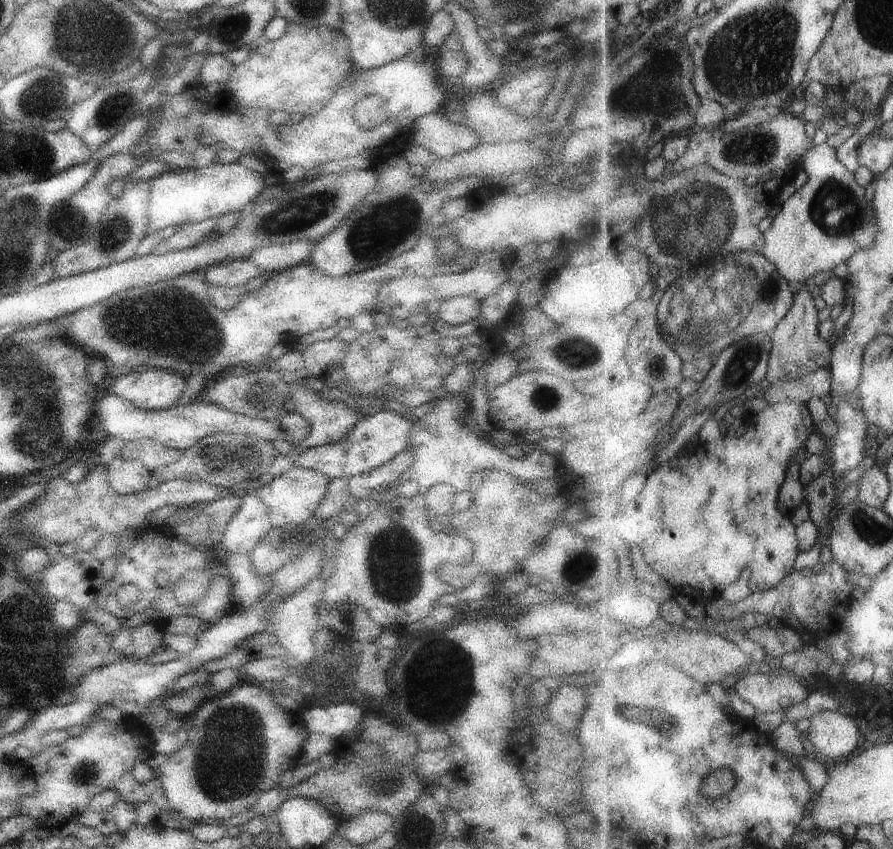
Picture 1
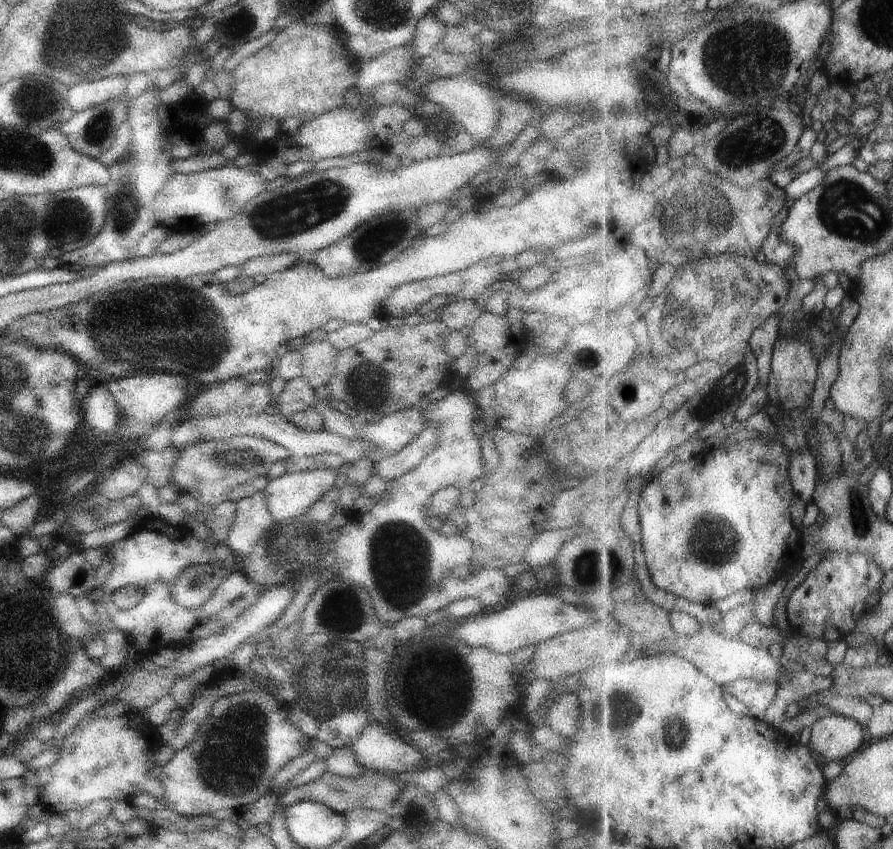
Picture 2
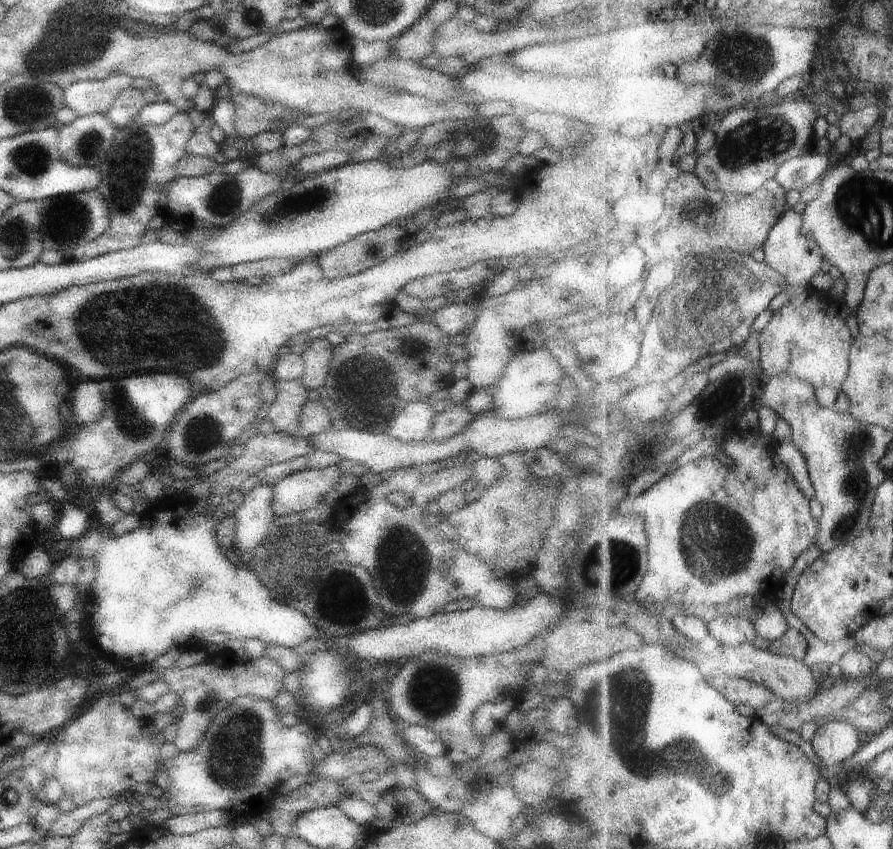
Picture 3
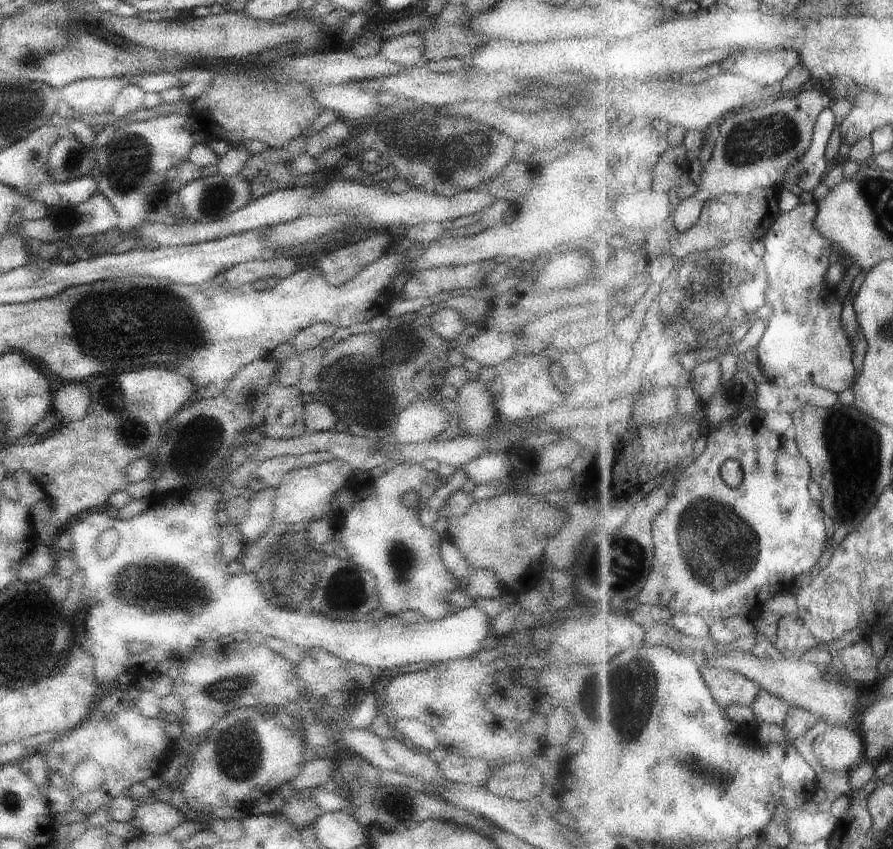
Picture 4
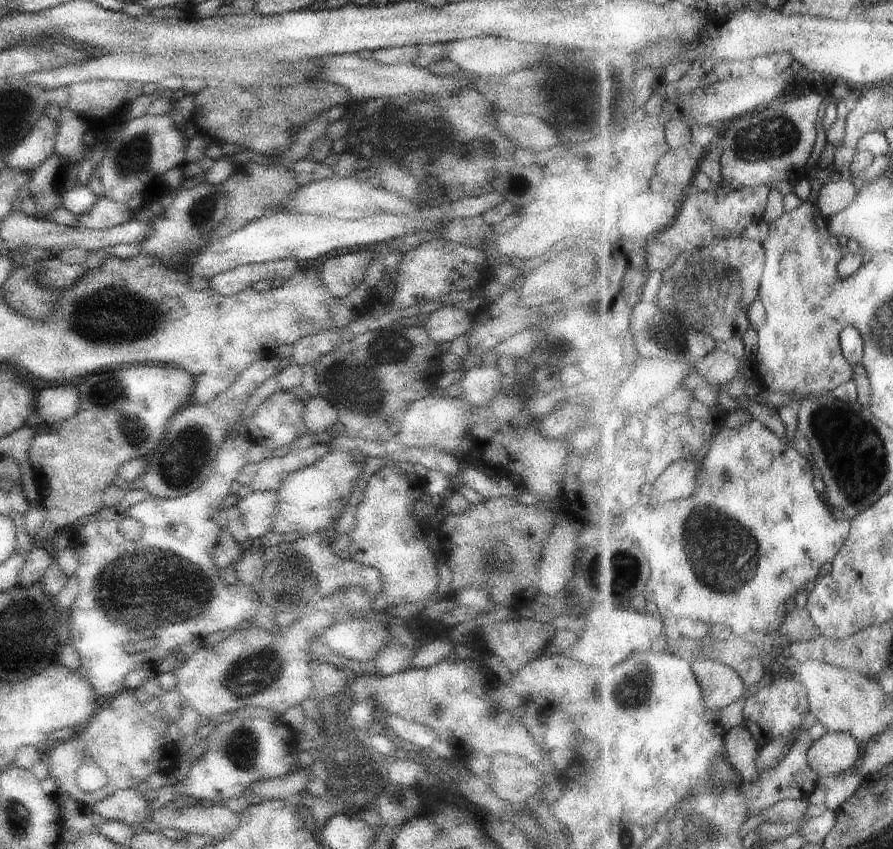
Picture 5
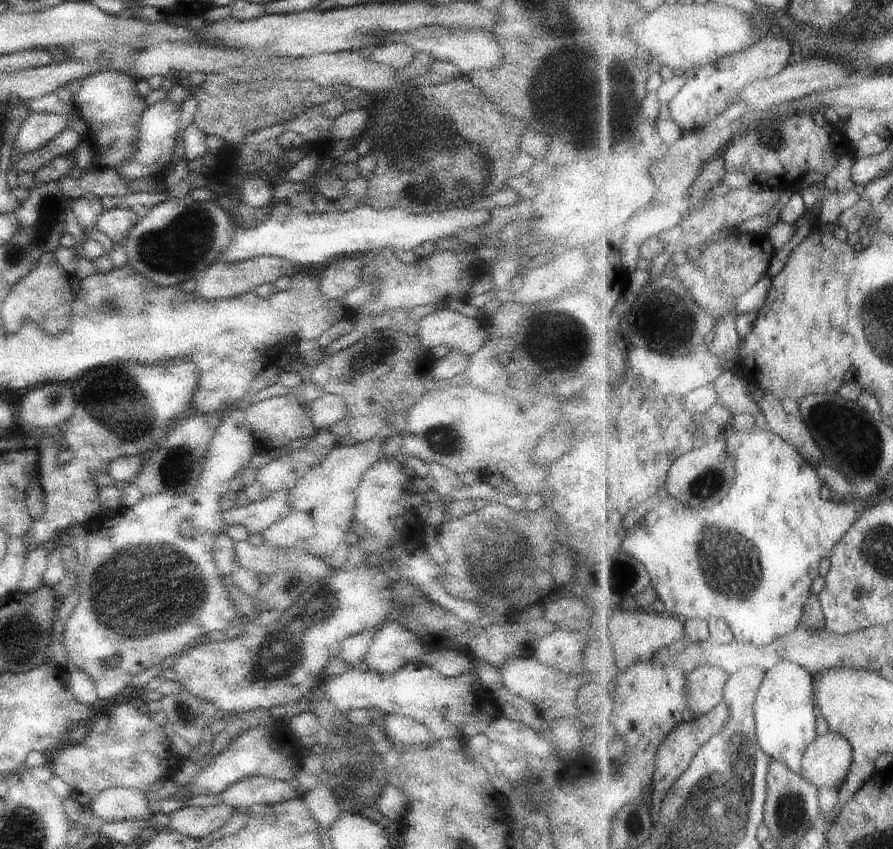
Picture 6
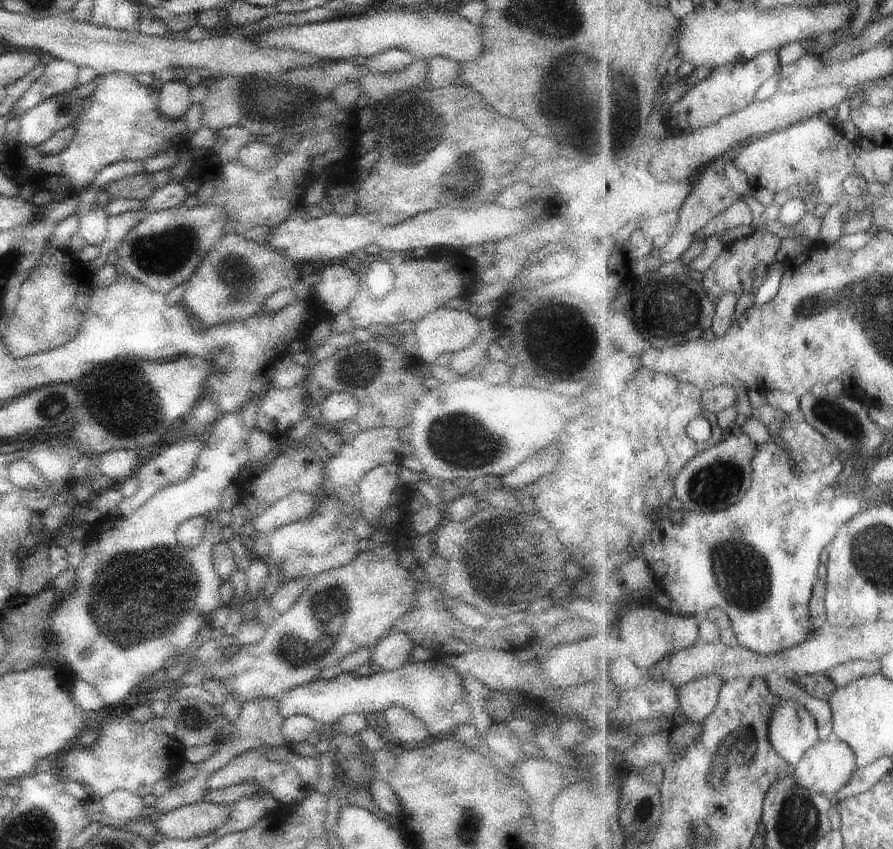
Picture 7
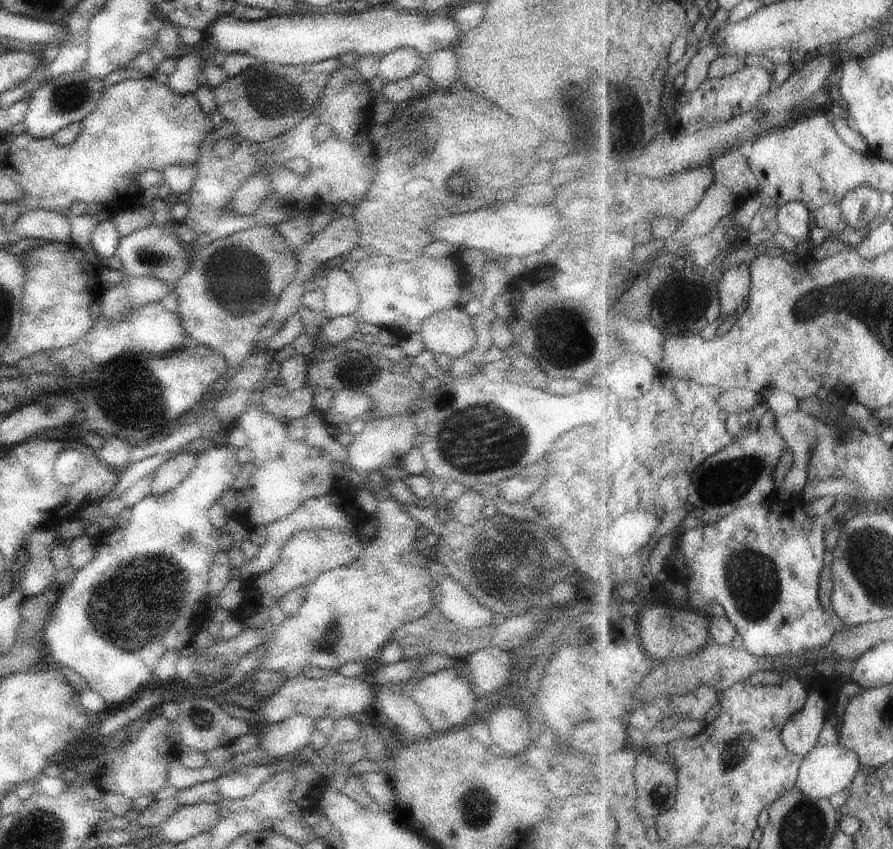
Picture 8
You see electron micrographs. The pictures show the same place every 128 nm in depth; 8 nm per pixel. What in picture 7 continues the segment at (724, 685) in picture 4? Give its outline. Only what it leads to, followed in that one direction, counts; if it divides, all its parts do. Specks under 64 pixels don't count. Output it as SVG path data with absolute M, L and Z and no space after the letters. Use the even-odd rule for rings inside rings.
M709 674L688 682L678 689L679 711L685 720L703 723L716 711L720 702L720 692L724 687L724 677Z

